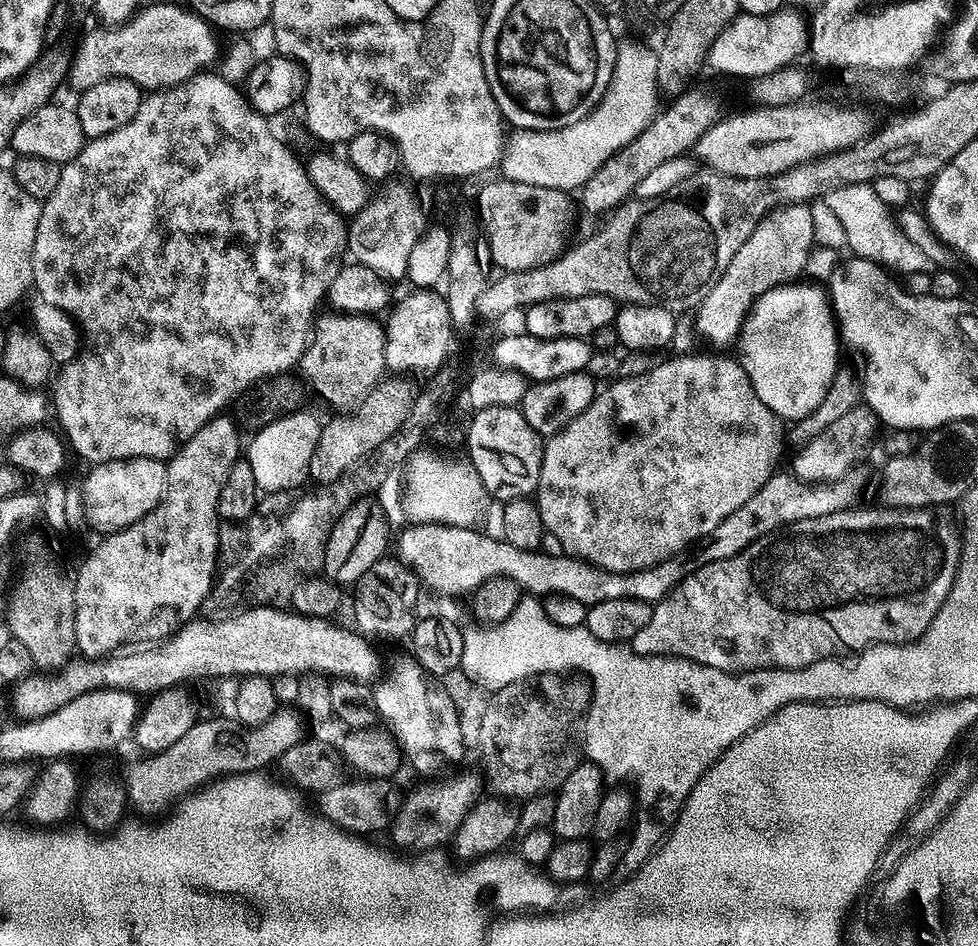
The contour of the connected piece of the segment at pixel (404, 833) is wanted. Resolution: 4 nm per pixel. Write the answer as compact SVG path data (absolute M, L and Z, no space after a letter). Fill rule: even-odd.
M456 772L453 776L448 776L445 780L432 778L429 784L420 784L412 793L405 795L400 801L400 812L396 816L396 821L392 823L390 837L397 844L395 847L400 850L407 850L409 853L430 852L440 850L445 847L444 843L451 841L455 837L458 826L462 826L462 818L470 814L470 810L475 806L477 800L481 799L480 784L482 788L482 776L476 772ZM416 812L424 814L430 812L434 818L434 826L430 824L428 834L424 834L424 818L416 818Z

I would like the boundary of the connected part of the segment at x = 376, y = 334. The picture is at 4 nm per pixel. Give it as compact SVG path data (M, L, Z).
M328 310L328 313L317 315L314 320L315 327L310 333L308 349L304 351L298 368L304 371L303 379L324 398L328 404L333 404L336 410L351 410L365 400L369 390L375 388L381 380L385 379L384 366L384 324L372 324L372 316L356 316L352 312Z

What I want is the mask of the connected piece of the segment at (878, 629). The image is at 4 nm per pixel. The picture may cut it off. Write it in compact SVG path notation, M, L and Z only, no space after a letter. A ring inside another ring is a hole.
M847 508L838 514L826 514L822 518L806 518L785 528L777 528L769 536L750 542L738 554L725 560L710 562L698 570L694 570L668 596L652 604L650 623L638 630L630 641L633 652L643 656L681 656L687 660L698 662L702 666L710 666L714 670L722 670L733 674L757 672L763 668L789 668L798 670L810 666L814 662L848 658L872 648L875 644L910 644L919 640L922 634L934 622L938 610L946 602L950 590L956 581L956 571L960 569L960 549L962 532L948 520L940 520L936 524L936 512L927 508Z

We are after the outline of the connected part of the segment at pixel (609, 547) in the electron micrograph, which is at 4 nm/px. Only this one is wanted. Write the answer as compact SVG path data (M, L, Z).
M673 355L672 360L661 359L660 364L646 374L611 381L597 391L590 406L582 410L574 422L570 422L558 434L547 437L534 501L541 512L545 533L558 538L565 554L611 572L646 570L703 540L710 534L710 530L714 530L714 526L718 526L718 522L730 518L734 510L746 506L746 502L750 502L750 498L754 498L754 494L766 486L768 479L776 475L781 467L780 459L784 456L784 448L786 449L786 428L780 417L772 413L770 406L766 406L758 394L754 394L754 386L750 386L750 378L746 370L742 370L739 359L696 355Z

